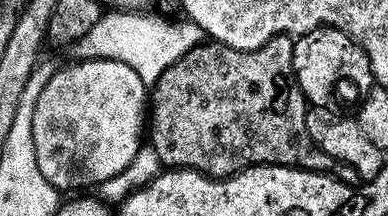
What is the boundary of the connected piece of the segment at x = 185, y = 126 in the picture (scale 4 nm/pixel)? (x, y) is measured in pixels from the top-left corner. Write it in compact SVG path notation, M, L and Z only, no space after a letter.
M277 34L272 40L268 40L259 50L237 50L231 46L225 46L222 42L204 40L198 46L180 56L176 64L164 68L160 80L152 84L148 94L148 142L154 147L154 155L162 161L163 167L177 168L180 170L199 170L209 178L229 178L231 174L237 174L240 170L247 170L249 166L297 166L299 170L316 170L323 174L329 174L331 178L338 178L349 186L359 185L358 173L348 164L338 162L332 156L328 156L318 147L312 126L306 123L306 110L308 103L300 84L294 75L292 64L292 52L294 51L294 38L289 34Z

